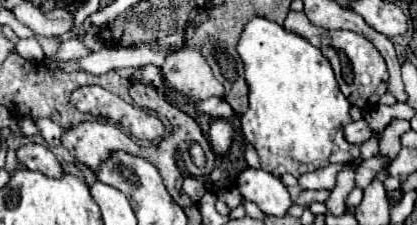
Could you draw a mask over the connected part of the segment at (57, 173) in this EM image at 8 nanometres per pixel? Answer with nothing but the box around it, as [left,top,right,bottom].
[17,142,63,178]

